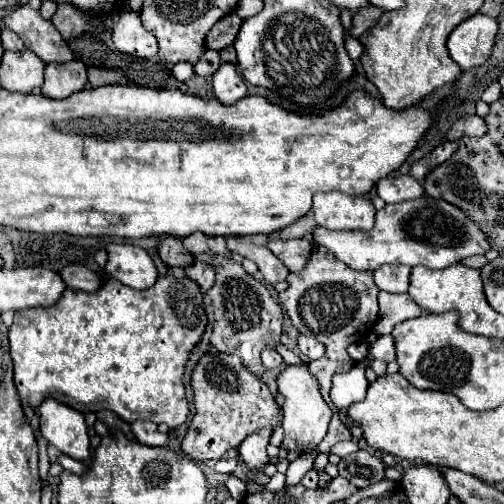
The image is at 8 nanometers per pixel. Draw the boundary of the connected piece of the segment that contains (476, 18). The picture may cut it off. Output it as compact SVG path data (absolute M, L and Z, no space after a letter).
M480 12L464 20L448 36L448 50L452 60L462 70L472 70L486 64L494 48L496 32L498 32L498 22Z

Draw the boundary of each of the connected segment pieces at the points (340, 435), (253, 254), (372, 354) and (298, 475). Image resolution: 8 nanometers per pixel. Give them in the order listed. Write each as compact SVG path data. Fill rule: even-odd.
M332 407L334 411L334 416L332 416L332 422L330 422L330 428L328 428L328 434L326 434L326 438L320 442L320 448L316 450L316 454L318 452L328 452L336 442L340 442L340 440L352 440L352 434L350 434L350 430L340 422L340 416L338 416L338 412L336 409Z
M230 238L228 240L228 248L232 252L238 252L240 256L256 262L258 270L262 272L262 276L264 276L264 280L268 284L276 284L276 282L286 280L286 276L290 272L284 266L284 262L278 256L274 256L274 252L268 246L256 246L256 244L248 244L248 242L236 242L236 238Z
M380 336L376 342L372 342L368 346L368 358L370 362L374 360L384 360L384 362L392 362L396 358L394 346L392 346L392 336Z
M304 454L304 456L300 456L298 460L290 462L290 466L288 466L288 470L286 470L286 486L298 484L298 482L302 480L302 476L312 468L314 458L316 458L316 454Z

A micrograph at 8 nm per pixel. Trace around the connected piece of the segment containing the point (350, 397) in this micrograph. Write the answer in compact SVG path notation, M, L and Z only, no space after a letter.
M356 362L352 372L346 374L336 374L332 378L332 390L330 390L330 398L332 404L338 410L346 410L350 408L350 404L364 400L368 388L368 380L364 376L364 372L370 368L370 364L366 362Z

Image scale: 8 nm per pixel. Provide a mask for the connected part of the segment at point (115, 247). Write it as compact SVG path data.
M110 244L106 250L108 264L104 266L104 272L108 276L134 290L152 288L156 284L158 270L144 248L130 244Z

